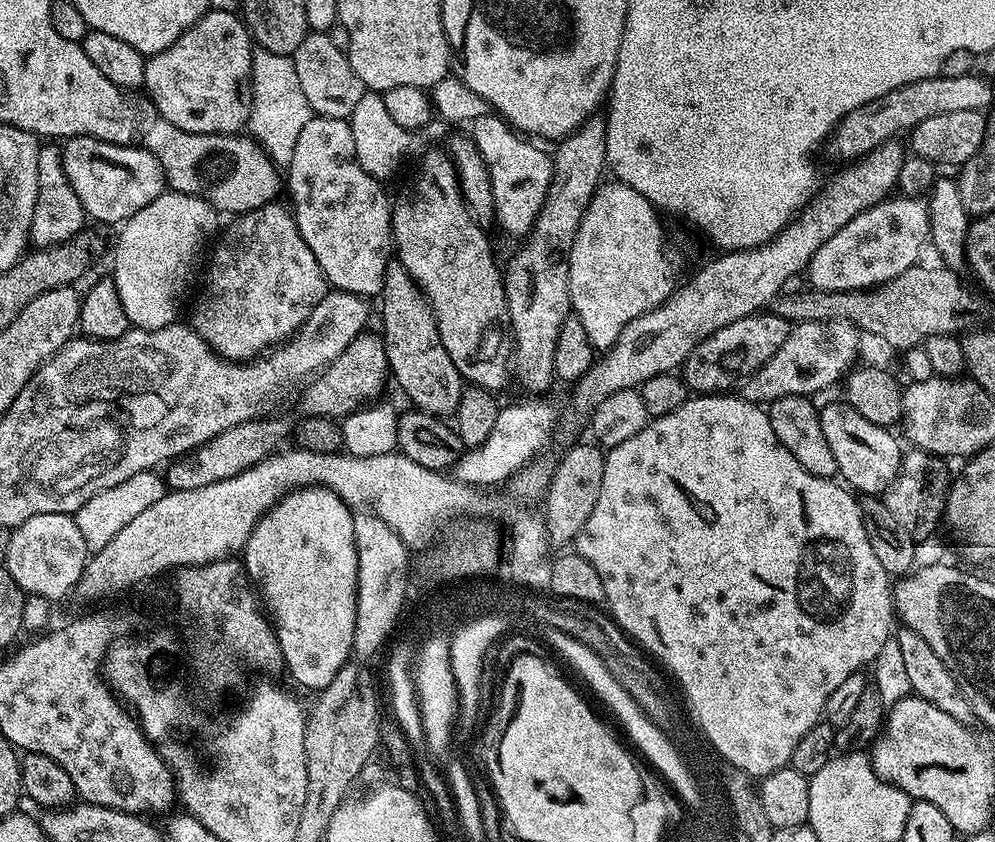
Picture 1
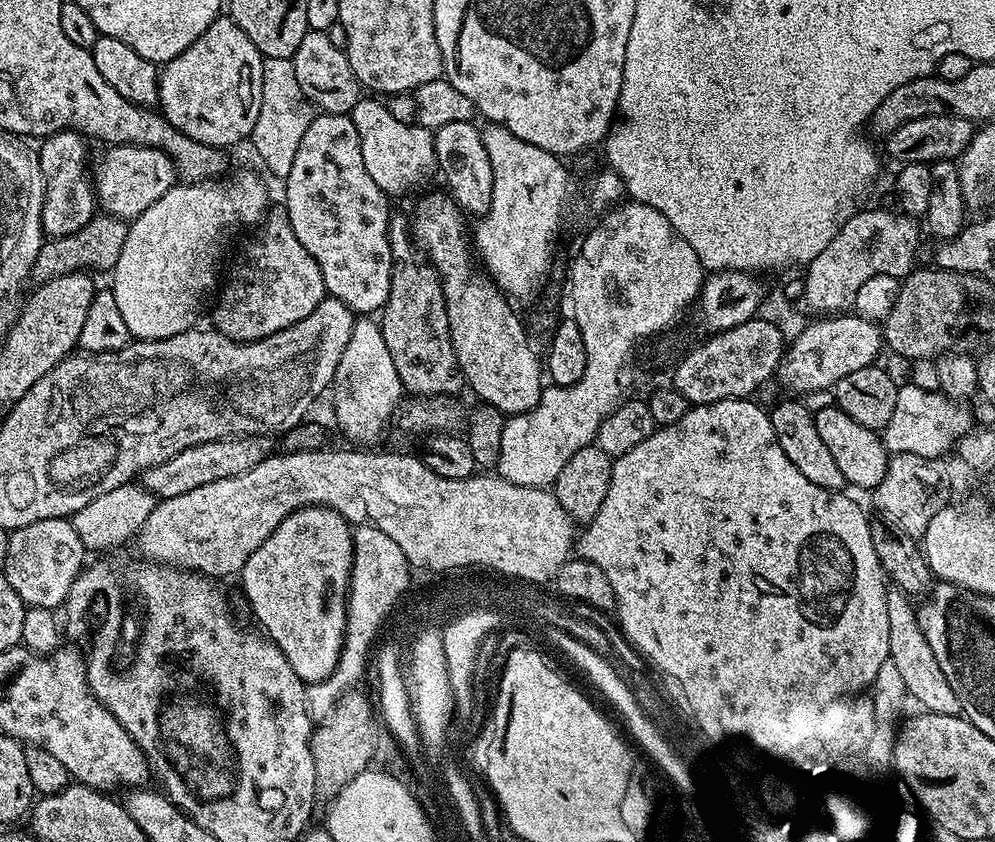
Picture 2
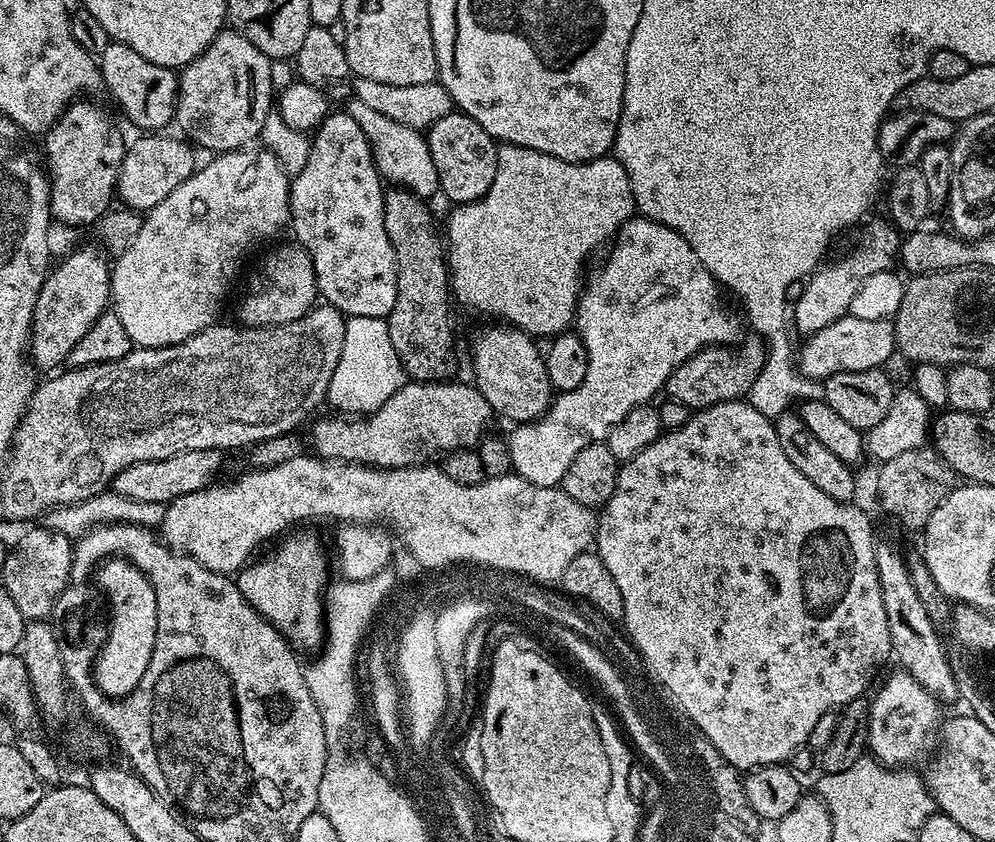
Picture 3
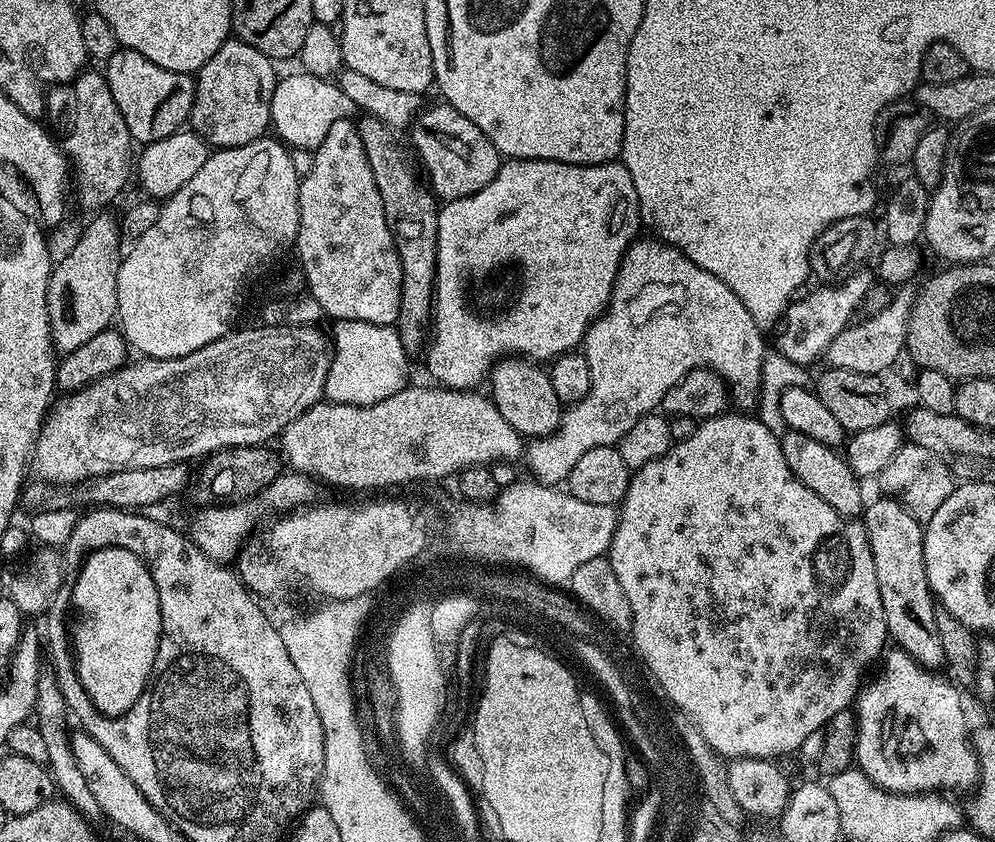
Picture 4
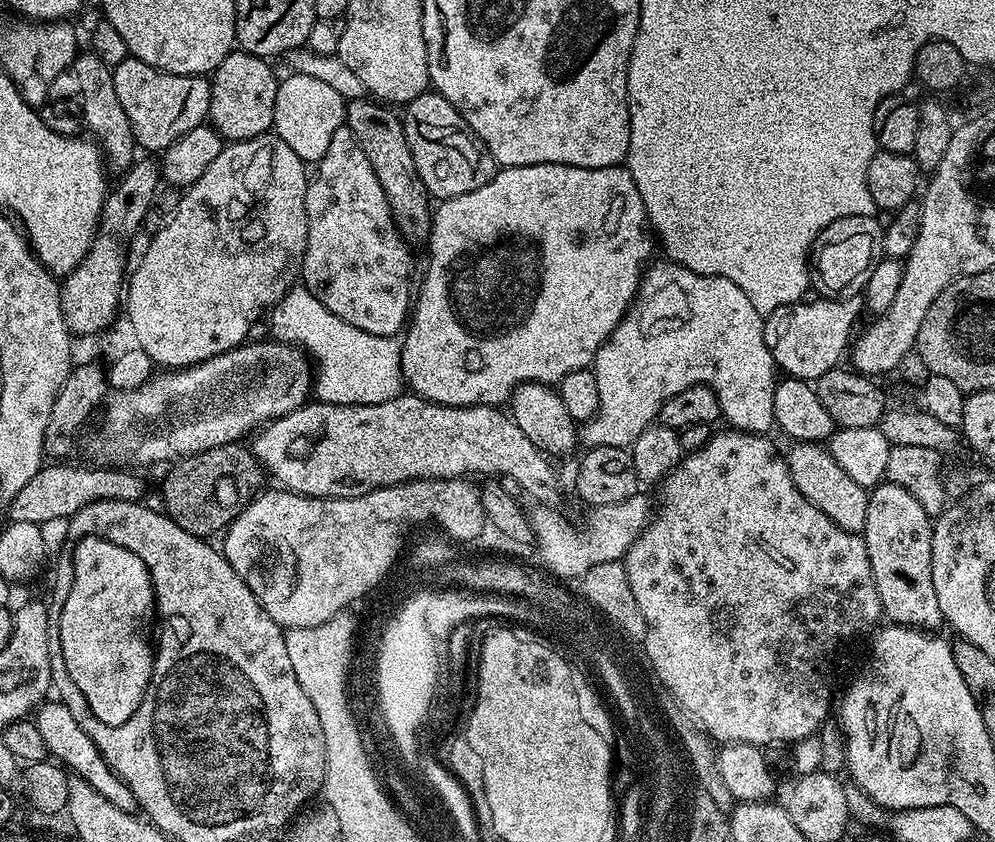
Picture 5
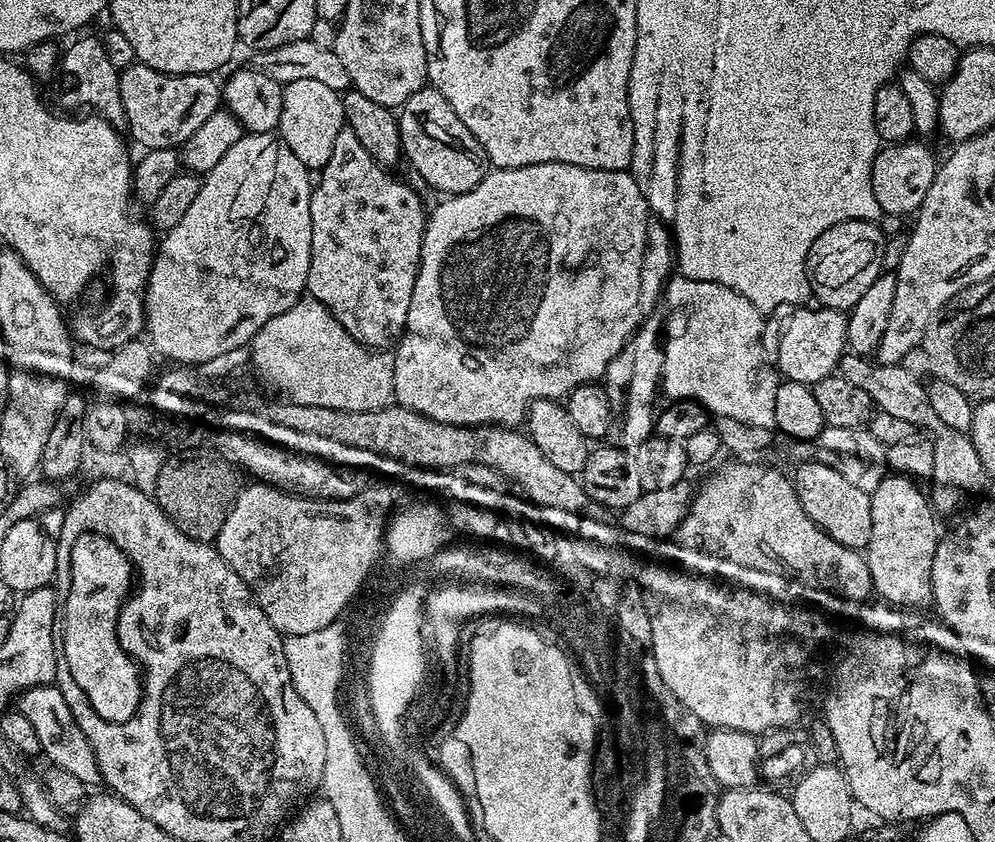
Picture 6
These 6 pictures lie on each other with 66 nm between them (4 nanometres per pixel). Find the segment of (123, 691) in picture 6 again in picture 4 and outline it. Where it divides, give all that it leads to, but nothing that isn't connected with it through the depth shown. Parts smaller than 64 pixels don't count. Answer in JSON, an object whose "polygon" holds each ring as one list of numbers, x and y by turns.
{"polygon":[[104,547,89,552,80,565,72,588,71,605,78,618,70,628,70,644,76,673,92,704,104,716,115,719,132,709,151,681,160,638,163,636,161,599,153,575,140,556,121,547]]}

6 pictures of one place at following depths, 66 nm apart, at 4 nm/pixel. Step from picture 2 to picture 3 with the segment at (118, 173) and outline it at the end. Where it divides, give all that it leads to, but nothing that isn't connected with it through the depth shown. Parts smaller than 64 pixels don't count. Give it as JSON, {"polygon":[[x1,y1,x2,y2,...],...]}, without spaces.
{"polygon":[[144,134,133,145,127,147,119,172,117,197,121,203,139,212,147,212,162,202,173,190,192,176,198,166,195,149,185,140,164,136,168,134]]}

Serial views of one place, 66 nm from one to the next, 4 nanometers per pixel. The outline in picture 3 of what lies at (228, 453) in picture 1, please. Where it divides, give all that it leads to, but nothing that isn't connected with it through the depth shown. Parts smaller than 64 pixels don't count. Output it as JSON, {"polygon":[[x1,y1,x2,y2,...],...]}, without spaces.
{"polygon":[[211,448,186,450,182,454,170,454,170,458,158,458,154,462,134,462,134,466,126,466,126,470,112,479,110,488,122,498,132,499,134,502,173,504,186,494,194,494,209,487,217,479,220,456,217,449]]}

